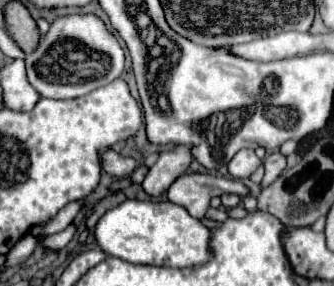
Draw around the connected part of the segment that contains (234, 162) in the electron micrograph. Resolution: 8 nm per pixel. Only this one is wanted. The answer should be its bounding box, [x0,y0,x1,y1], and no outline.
[229,149,261,179]

